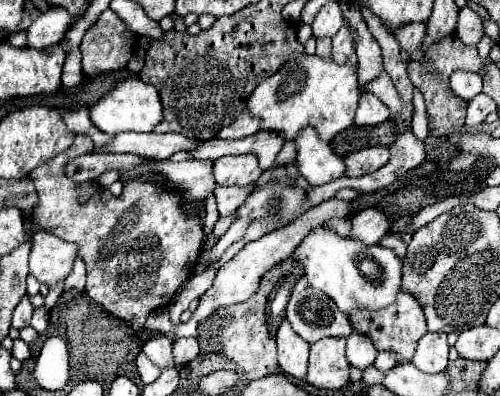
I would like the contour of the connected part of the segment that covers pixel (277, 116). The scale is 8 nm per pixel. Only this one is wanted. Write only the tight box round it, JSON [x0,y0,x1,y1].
[247,55,359,143]

